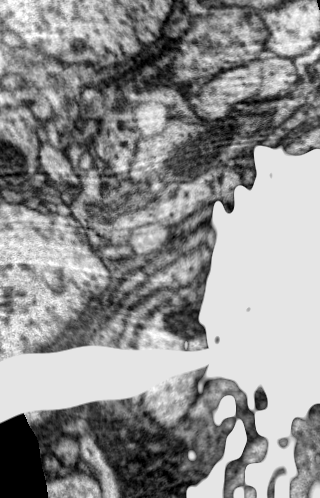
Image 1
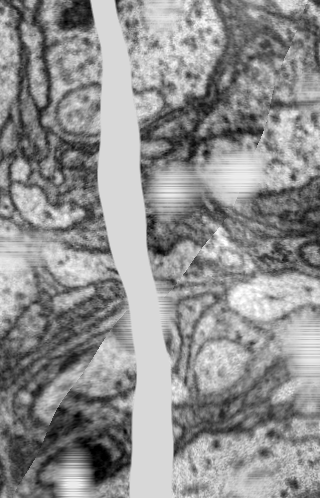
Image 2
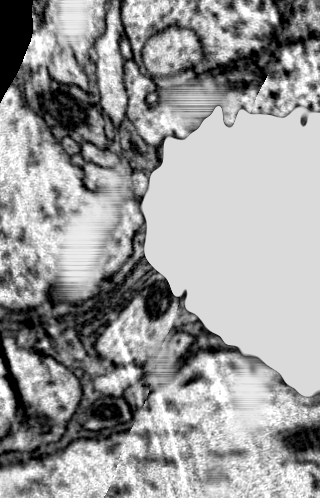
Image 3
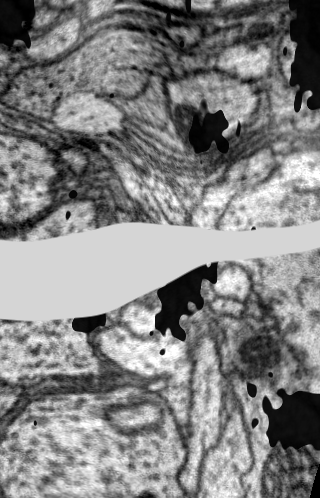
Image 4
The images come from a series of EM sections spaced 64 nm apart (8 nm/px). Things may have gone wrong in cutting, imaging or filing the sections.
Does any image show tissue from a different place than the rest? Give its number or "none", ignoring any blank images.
none

